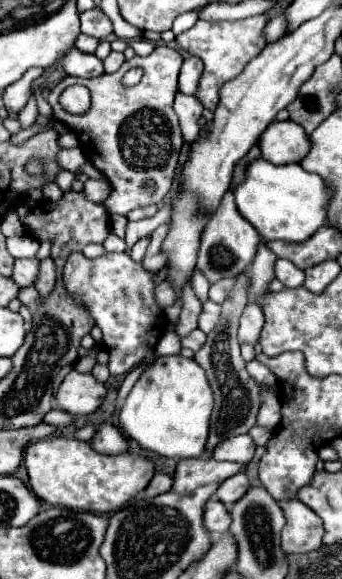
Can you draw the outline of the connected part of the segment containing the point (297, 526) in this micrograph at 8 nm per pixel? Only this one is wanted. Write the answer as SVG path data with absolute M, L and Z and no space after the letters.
M282 500L286 524L282 528L282 550L286 554L304 554L318 550L322 544L322 520L300 500Z

